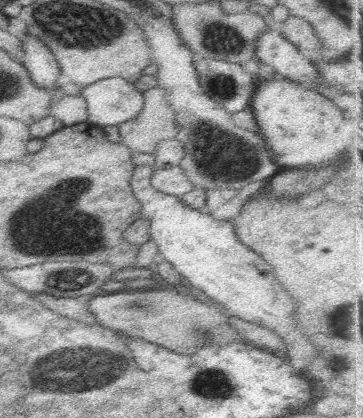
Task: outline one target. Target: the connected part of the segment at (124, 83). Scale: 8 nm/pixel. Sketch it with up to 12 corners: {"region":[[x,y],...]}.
{"region":[[122,77],[84,86],[88,122],[104,128],[134,118],[143,92]]}

